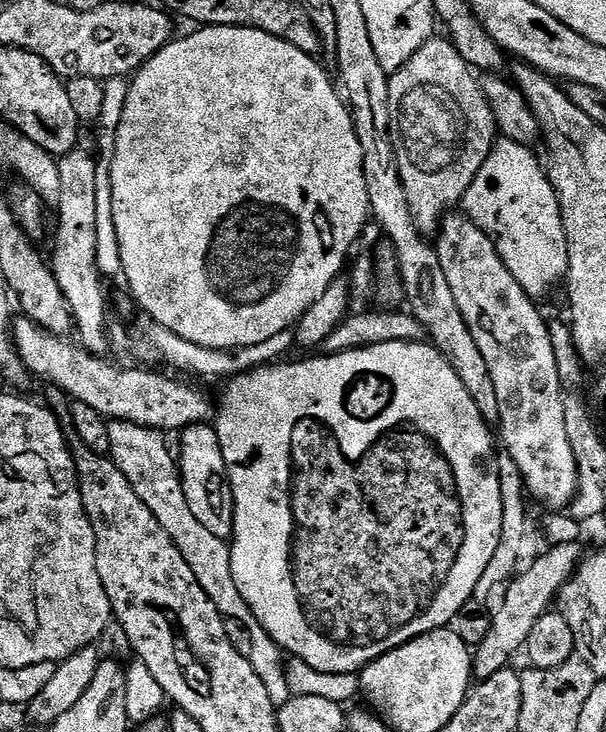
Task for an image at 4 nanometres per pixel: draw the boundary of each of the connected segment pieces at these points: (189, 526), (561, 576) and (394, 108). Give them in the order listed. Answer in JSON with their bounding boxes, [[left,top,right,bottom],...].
[[108,420,289,708],[472,543,582,681],[388,40,498,233]]

